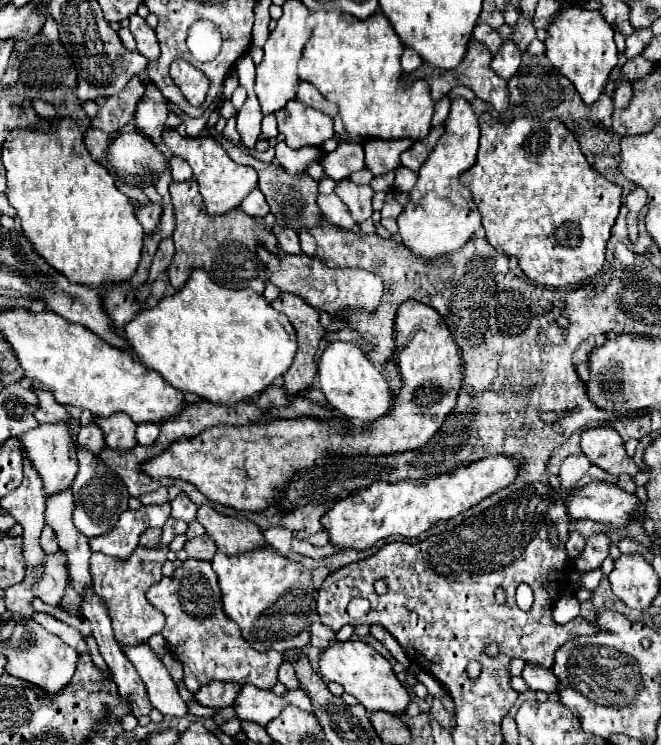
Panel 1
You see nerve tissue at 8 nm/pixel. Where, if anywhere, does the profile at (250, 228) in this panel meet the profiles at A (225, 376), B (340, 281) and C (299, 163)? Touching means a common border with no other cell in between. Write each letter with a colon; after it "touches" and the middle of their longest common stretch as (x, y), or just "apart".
A: touches (217, 283)
B: touches (266, 248)
C: apart

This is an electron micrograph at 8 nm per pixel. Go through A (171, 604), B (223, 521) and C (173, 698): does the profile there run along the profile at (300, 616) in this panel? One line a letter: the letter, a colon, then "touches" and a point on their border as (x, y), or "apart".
A: touches (234, 621)
B: touches (241, 552)
C: apart

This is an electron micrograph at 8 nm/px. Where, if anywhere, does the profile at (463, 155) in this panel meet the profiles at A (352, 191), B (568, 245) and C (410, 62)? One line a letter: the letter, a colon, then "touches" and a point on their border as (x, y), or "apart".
A: apart
B: touches (468, 169)
C: apart

